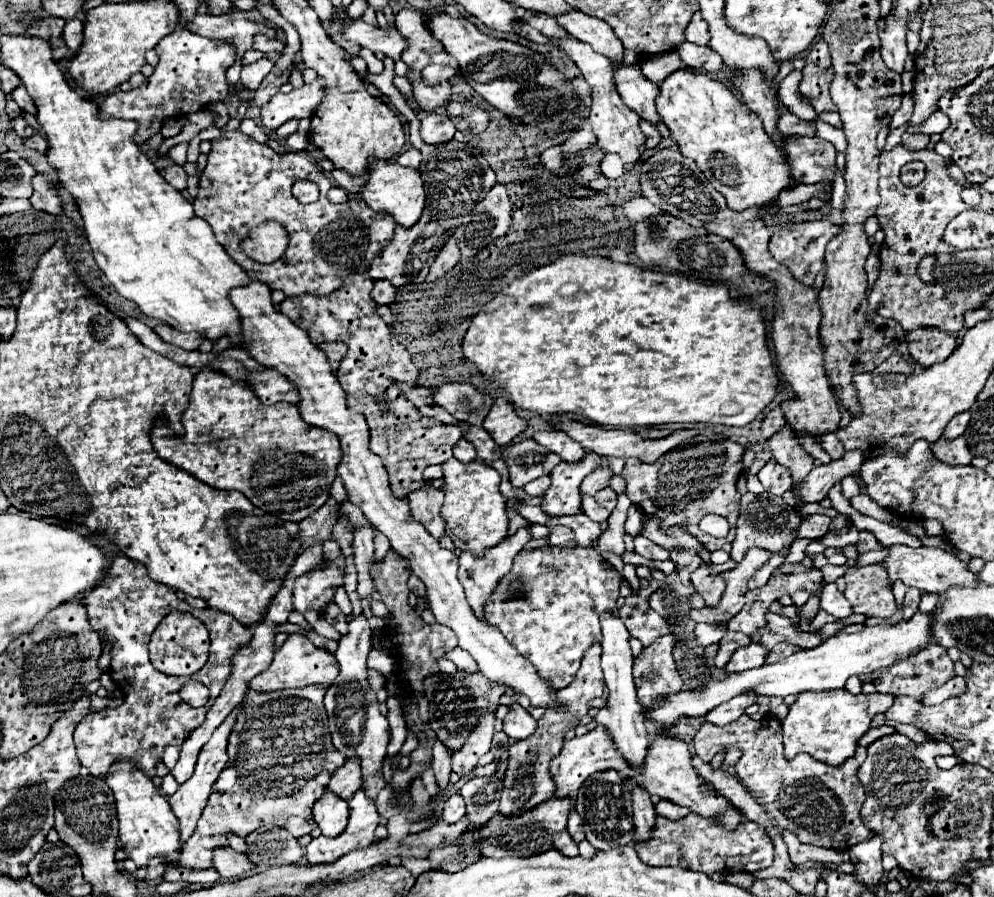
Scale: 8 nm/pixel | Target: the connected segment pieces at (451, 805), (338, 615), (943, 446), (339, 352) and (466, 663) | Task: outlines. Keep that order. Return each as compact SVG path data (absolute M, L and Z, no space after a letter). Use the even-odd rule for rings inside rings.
M454 794L454 796L450 796L450 798L444 802L444 812L442 812L442 820L444 820L444 822L454 824L454 822L460 820L464 814L466 814L466 804L464 804L464 798L462 798L460 794Z
M332 602L332 604L326 604L326 608L322 610L322 614L324 614L324 618L326 618L326 622L328 624L332 624L340 634L344 634L344 632L348 632L348 626L346 626L346 618L344 618L344 614L342 614L342 610L336 606L336 602Z
M940 436L934 444L932 444L932 452L938 456L938 460L944 460L946 464L970 464L972 454L966 446L964 436L958 436L954 440L948 440L944 436Z
M322 342L322 344L318 344L318 348L324 350L324 354L326 354L328 362L330 362L332 372L336 372L338 366L340 366L342 356L344 356L344 352L346 352L346 346L344 346L342 342Z
M452 648L450 652L444 654L444 658L446 658L446 660L452 660L460 670L470 670L470 672L478 670L478 668L476 668L476 662L472 660L472 656L470 656L468 652L464 652L462 648Z

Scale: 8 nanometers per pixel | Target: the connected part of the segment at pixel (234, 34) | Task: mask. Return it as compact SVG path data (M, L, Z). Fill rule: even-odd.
M228 12L222 16L196 14L194 22L188 22L188 24L184 22L184 26L190 32L196 32L210 40L228 42L236 50L236 62L226 72L228 84L238 84L240 70L242 70L240 58L244 56L246 50L252 50L256 34L262 34L266 38L276 38L276 30L272 26L268 26L266 22L246 20L240 12Z

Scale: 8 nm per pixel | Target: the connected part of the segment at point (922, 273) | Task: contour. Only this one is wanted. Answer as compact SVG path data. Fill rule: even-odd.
M928 254L918 262L918 276L926 284L934 284L934 268L936 268L936 256Z

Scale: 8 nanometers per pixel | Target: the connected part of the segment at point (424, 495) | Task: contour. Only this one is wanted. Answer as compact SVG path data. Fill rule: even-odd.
M436 480L434 484L424 486L422 490L414 490L408 500L410 500L410 512L412 516L424 524L424 528L440 540L444 536L444 520L440 518L440 506L442 506L442 480Z

